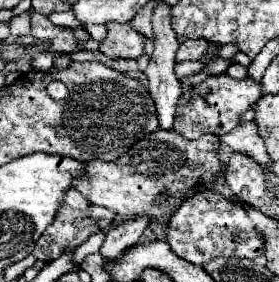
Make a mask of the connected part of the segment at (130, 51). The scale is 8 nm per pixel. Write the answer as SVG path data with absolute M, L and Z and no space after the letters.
M130 22L106 24L108 36L100 42L100 52L108 58L140 58L144 54L144 36L132 28Z

